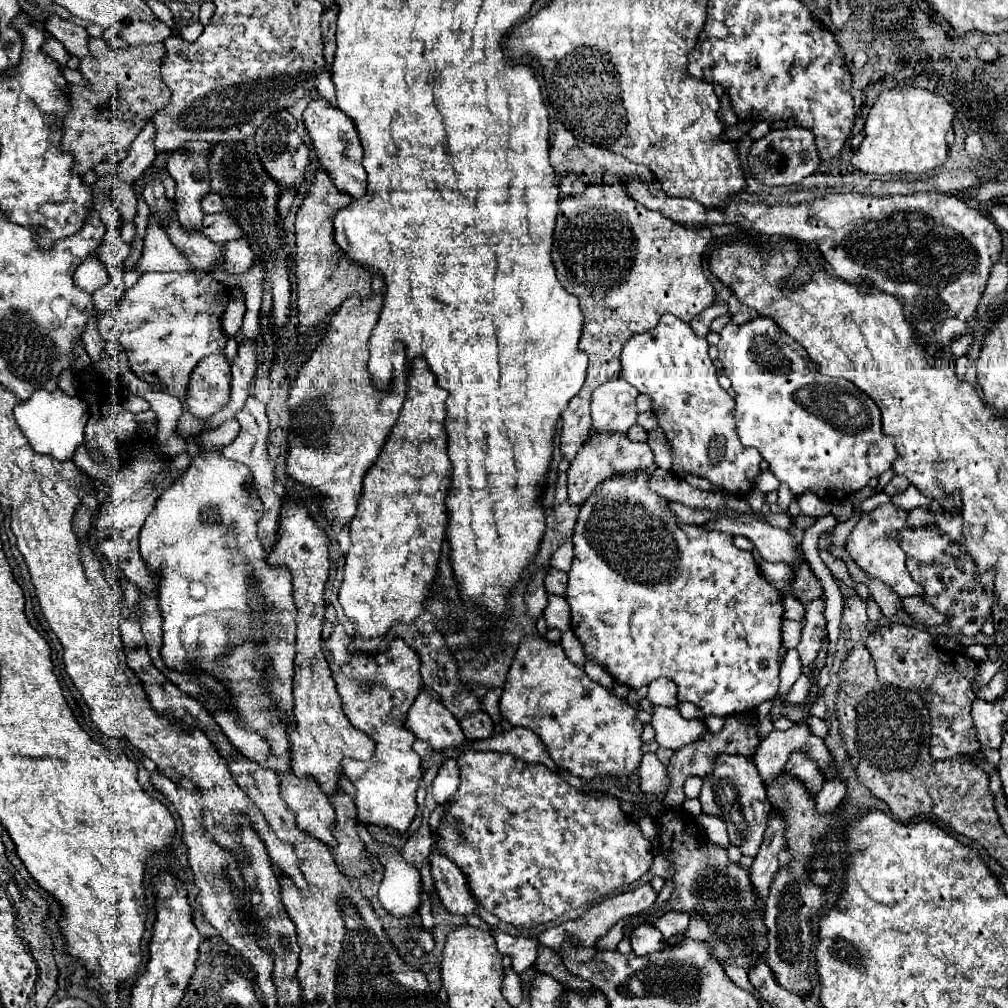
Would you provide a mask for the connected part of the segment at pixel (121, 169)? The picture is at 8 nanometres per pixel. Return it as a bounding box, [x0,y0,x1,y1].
[116,119,156,185]

